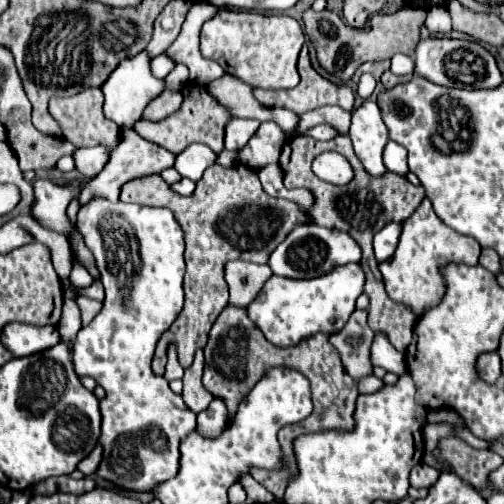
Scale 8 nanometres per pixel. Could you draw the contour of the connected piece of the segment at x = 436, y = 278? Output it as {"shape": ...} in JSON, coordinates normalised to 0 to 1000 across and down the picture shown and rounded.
{"shape":[[[841,393],[821,425],[802,440],[794,484],[778,512],[754,524],[766,579],[782,599],[813,607],[825,627],[837,627],[845,611],[857,611],[873,599],[885,575],[877,532],[889,528],[889,520],[944,528],[952,496],[956,492],[940,472],[909,464],[893,448],[881,448],[881,440],[873,440],[873,433],[861,425],[853,397]]]}

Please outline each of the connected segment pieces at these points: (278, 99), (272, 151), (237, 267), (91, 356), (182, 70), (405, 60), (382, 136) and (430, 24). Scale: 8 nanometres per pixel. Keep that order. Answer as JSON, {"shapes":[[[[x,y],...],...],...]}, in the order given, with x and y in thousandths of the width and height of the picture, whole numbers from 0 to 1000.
{"shapes":[[[[603,91],[599,103],[595,103],[595,115],[591,115],[591,147],[595,147],[595,167],[587,175],[575,175],[575,179],[504,179],[504,190],[508,198],[520,206],[520,210],[532,210],[532,214],[571,214],[579,222],[607,222],[607,218],[619,218],[619,214],[635,214],[635,210],[647,210],[647,206],[671,206],[679,210],[683,218],[698,218],[702,210],[702,179],[687,167],[659,167],[655,159],[643,159],[619,131],[615,131],[615,115],[611,115],[611,95]]],[[[520,242],[512,262],[496,274],[496,282],[476,298],[476,321],[504,337],[516,337],[540,321],[552,321],[560,290],[567,282],[567,262],[544,242]]],[[[452,516],[448,520],[448,563],[456,571],[452,603],[476,611],[492,607],[536,548],[540,536],[528,524]]],[[[187,393],[155,417],[155,460],[163,464],[175,496],[183,496],[190,532],[198,536],[198,560],[210,579],[198,623],[155,659],[143,702],[151,738],[159,746],[187,750],[210,774],[206,794],[198,794],[202,861],[194,873],[198,885],[206,885],[206,909],[190,933],[190,944],[230,960],[250,976],[306,980],[317,956],[345,948],[349,933],[357,933],[357,869],[369,869],[389,849],[389,821],[373,813],[361,786],[345,782],[333,758],[306,746],[298,734],[313,671],[325,655],[333,655],[361,615],[365,464],[345,425],[329,413],[214,401],[206,393]]],[[[349,127],[345,139],[325,155],[329,179],[357,179],[373,163],[373,135],[361,127]]],[[[782,107],[782,111],[778,111],[774,143],[782,143],[782,147],[817,147],[817,143],[821,143],[821,123],[817,123],[817,115],[806,111],[806,107]]],[[[726,198],[714,214],[698,222],[694,274],[706,298],[706,310],[722,325],[726,341],[738,349],[758,349],[770,341],[762,329],[762,290],[770,286],[770,254],[762,250],[754,214],[746,202]]],[[[861,12],[861,16],[849,24],[845,56],[849,56],[849,63],[853,63],[857,71],[865,71],[865,67],[889,67],[889,63],[893,63],[893,32],[885,28],[885,16]]]]}

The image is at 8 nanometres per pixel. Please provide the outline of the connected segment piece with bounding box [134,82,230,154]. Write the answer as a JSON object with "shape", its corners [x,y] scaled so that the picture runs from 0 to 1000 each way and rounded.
{"shape":[[[377,163],[377,167],[373,167],[373,179],[377,179],[377,194],[365,198],[361,214],[357,214],[349,226],[333,230],[333,234],[321,238],[321,242],[310,242],[310,246],[290,242],[290,238],[278,238],[278,242],[270,242],[266,258],[270,258],[282,274],[290,274],[290,278],[298,278],[298,282],[306,282],[306,286],[313,286],[313,290],[321,290],[321,294],[345,302],[345,306],[357,306],[357,302],[361,302],[365,294],[373,294],[381,282],[397,282],[397,286],[409,286],[413,294],[421,294],[425,302],[440,302],[440,298],[444,298],[444,250],[448,250],[448,242],[456,238],[448,214],[437,210],[437,206],[409,183],[405,171],[393,171],[393,167],[381,167],[381,163]]]}

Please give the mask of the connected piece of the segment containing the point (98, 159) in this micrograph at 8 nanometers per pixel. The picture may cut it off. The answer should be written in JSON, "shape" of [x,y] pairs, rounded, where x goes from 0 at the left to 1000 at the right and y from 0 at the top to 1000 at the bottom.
{"shape":[[[190,290],[190,294],[155,294],[147,306],[147,325],[151,337],[171,349],[171,353],[187,353],[202,337],[202,329],[214,321],[214,302],[206,290]]]}

